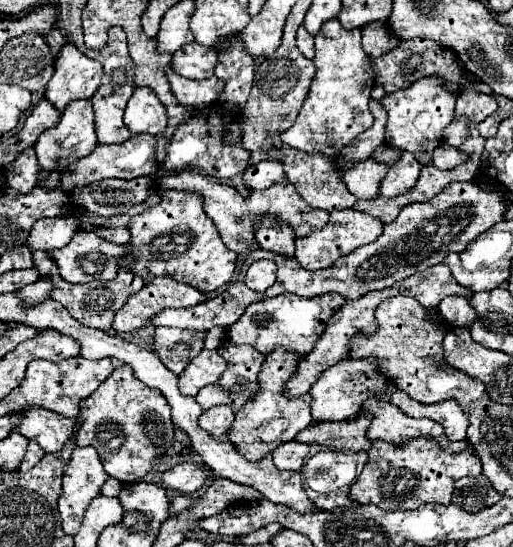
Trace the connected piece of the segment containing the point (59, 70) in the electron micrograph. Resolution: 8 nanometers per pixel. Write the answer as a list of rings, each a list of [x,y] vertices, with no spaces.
[[[63,45],[55,59],[55,73],[47,83],[45,99],[55,105],[59,113],[75,99],[89,99],[101,83],[101,63],[85,57],[75,45]]]

